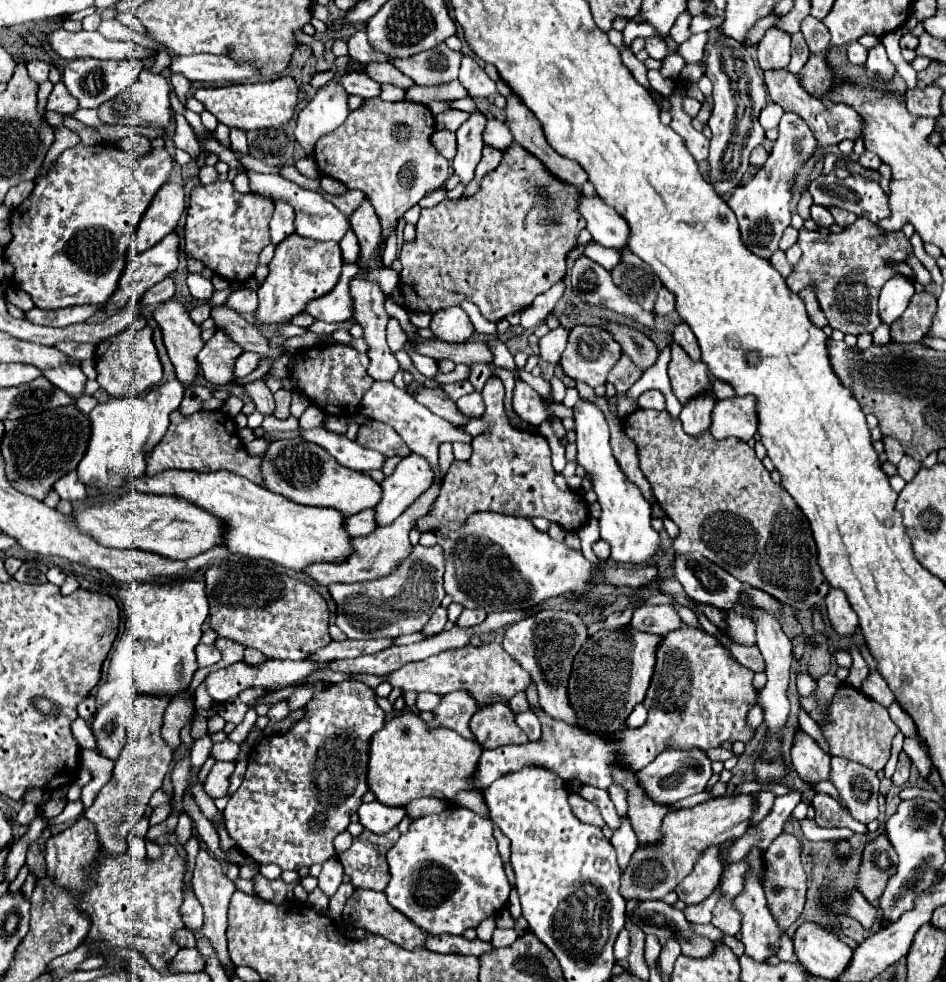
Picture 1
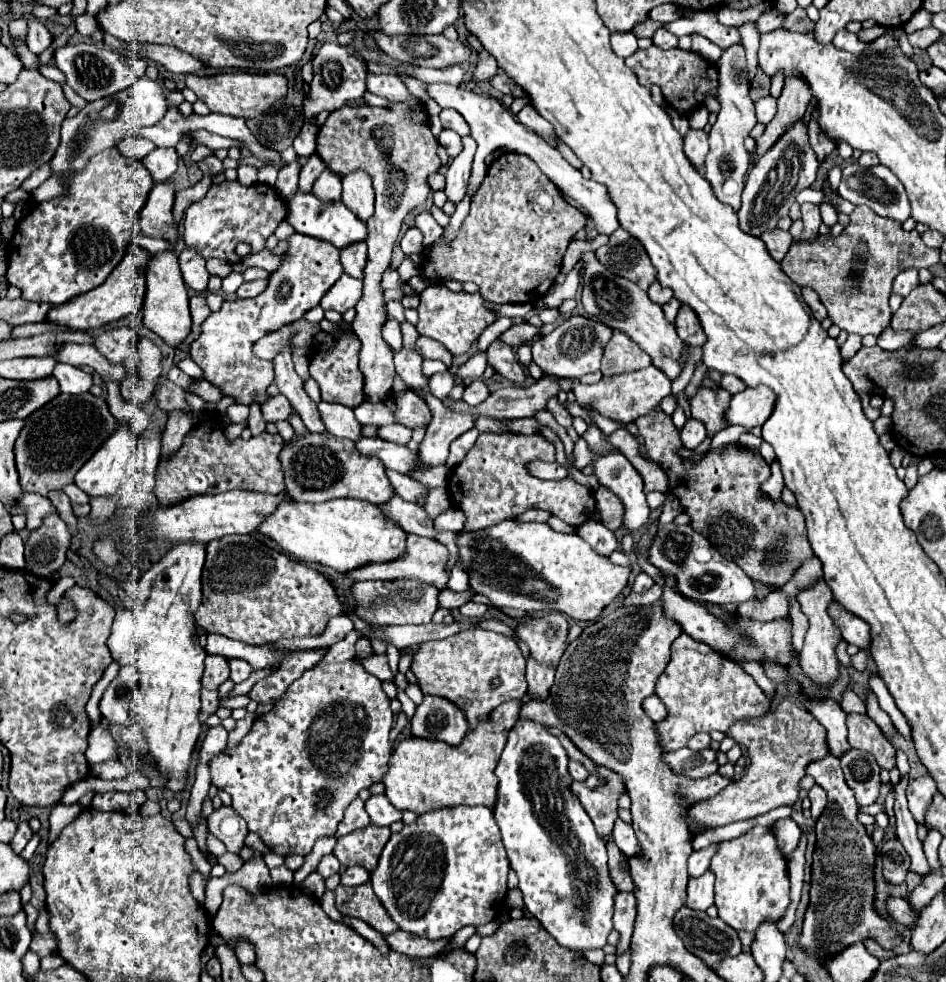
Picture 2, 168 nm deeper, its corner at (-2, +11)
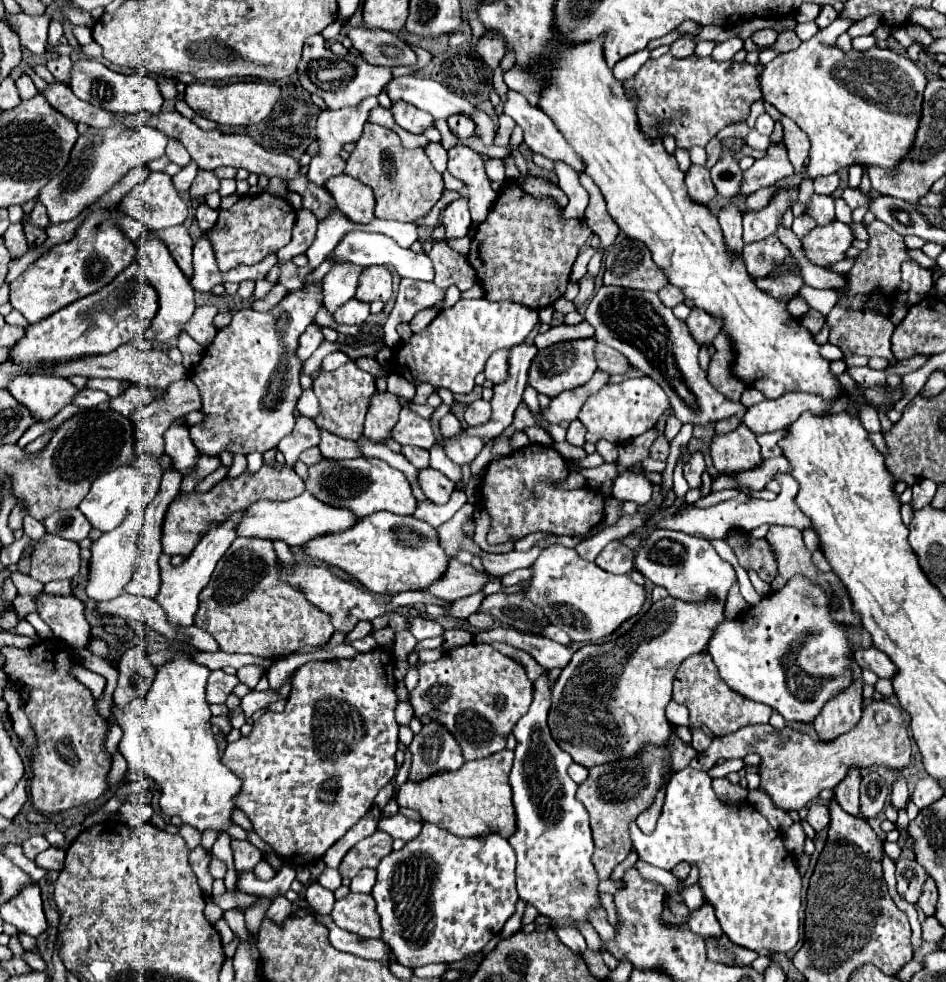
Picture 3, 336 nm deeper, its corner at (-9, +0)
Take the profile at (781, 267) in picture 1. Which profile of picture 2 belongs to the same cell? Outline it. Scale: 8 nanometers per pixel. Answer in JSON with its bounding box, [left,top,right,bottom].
[761,228,793,260]

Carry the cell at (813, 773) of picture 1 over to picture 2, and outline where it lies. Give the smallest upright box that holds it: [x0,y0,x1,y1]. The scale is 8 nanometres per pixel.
[799,754,903,962]

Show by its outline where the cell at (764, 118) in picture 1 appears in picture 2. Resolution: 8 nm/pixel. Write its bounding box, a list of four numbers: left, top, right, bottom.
[755,94,777,124]

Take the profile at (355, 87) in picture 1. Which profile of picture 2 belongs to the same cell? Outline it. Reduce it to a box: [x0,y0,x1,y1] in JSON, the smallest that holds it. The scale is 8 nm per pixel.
[367,72,423,106]

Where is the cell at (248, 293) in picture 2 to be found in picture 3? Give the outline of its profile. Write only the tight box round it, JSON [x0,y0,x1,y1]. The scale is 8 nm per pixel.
[252,283,288,311]

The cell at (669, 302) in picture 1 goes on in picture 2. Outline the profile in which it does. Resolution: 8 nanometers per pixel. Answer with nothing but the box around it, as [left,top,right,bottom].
[647,282,673,306]

